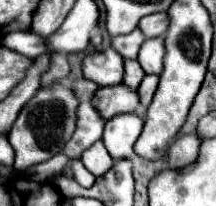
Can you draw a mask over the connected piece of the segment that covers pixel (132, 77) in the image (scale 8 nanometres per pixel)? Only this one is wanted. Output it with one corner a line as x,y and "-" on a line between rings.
125,60
125,76
123,76
125,86
131,86
131,90
137,90
143,76
145,76
145,72
137,60

